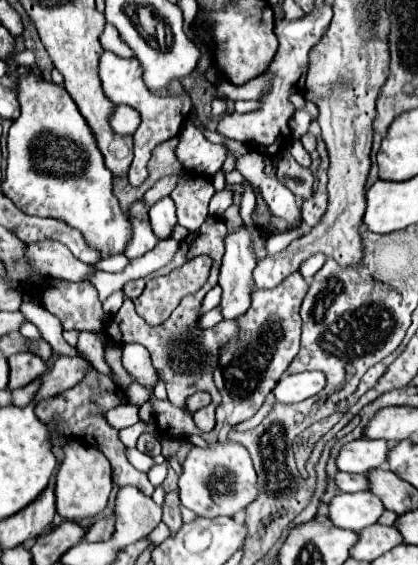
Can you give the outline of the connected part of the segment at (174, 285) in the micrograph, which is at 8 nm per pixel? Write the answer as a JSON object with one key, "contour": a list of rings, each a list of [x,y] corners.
{"contour":[[[197,256],[197,258],[189,260],[189,264],[183,264],[183,266],[175,268],[175,270],[169,272],[167,276],[149,280],[141,296],[133,300],[137,314],[139,314],[147,324],[151,324],[151,326],[163,324],[163,322],[171,316],[171,312],[177,308],[181,296],[193,294],[193,292],[197,292],[197,290],[205,284],[205,280],[207,280],[207,276],[209,276],[209,270],[211,270],[211,264],[213,264],[213,260],[211,260],[209,256]]]}

